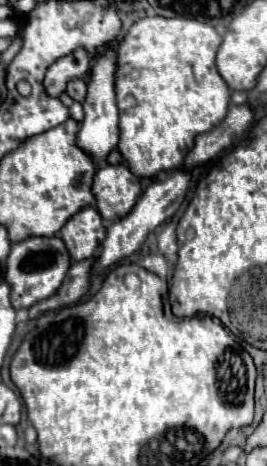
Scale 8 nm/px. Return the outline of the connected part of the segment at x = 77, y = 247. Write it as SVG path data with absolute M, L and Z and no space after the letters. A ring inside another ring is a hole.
M84 208L76 212L60 230L60 238L64 240L70 258L80 262L88 260L96 254L102 238L106 232L102 232L102 218L96 208Z

